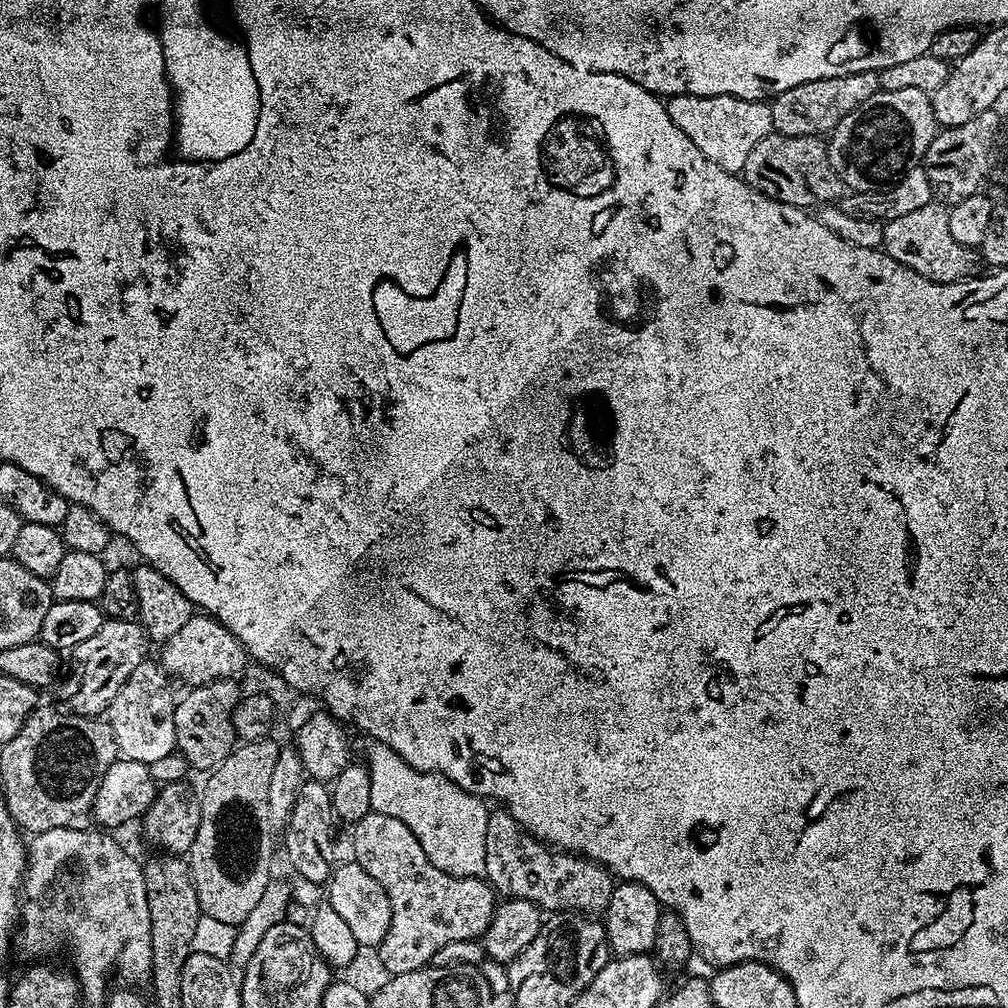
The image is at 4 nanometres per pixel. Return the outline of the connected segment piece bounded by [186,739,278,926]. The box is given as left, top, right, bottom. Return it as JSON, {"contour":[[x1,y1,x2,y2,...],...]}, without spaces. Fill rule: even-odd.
{"contour":[[267,739,241,743,232,749,223,762,212,769,205,779,209,780,204,784,204,792,202,788,199,793,200,825,192,843,192,850,186,856,201,913,235,926,246,922,246,918,250,918,250,911,248,908,240,908,240,884,224,880,224,872,220,872,220,868,216,868,216,860,212,860,212,816,216,816,216,808,220,808,224,800,232,800,232,796,240,796,240,800,252,800,252,804,260,804,260,800,264,800,264,780,270,780,268,772,274,774,274,762,278,751,277,745,268,743]]}

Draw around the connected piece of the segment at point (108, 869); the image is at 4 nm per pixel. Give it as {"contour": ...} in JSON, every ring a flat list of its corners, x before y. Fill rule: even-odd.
{"contour":[[59,828,58,830,46,830,37,832,27,841,26,844,26,871,22,881,22,896,28,901,23,901,22,911,18,916,18,927,14,932,14,944,20,947,20,952,24,956,36,956,32,958,48,958,51,952,56,952,59,948,72,948,72,966,76,980,79,981,79,991,83,999,88,999,92,1004,103,1005,106,1000,108,988,108,971,115,966,128,980,151,981,151,920,149,903,146,900,146,882,144,881,144,870,141,861,136,861,133,853,121,846,112,834,104,830,92,832,88,828]]}

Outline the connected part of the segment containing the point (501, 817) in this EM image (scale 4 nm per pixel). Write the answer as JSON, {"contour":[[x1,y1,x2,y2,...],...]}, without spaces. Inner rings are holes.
{"contour":[[503,806,493,807,488,813,484,876,501,897,526,898,526,902,534,902,548,914,603,913,617,885,612,873,598,862,559,851,530,835]]}

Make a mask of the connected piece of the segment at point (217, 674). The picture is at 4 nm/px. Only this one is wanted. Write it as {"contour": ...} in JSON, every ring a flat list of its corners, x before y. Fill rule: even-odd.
{"contour":[[193,614,190,622,186,622,186,626,182,626,182,630,174,634,174,638,163,641,161,648,164,649,158,657,160,667,169,677,177,681,185,680,185,685,188,686,235,677,235,672,242,671,250,664,249,654,242,642,238,642,238,638,234,638,234,634,226,630,226,626,222,626,213,616,207,614]]}

